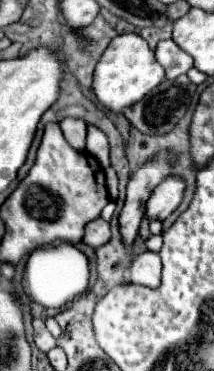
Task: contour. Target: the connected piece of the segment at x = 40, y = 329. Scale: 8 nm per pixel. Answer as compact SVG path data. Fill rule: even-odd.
M34 318L34 344L42 352L48 352L56 346L56 338L48 332L48 328L44 324L44 318Z

